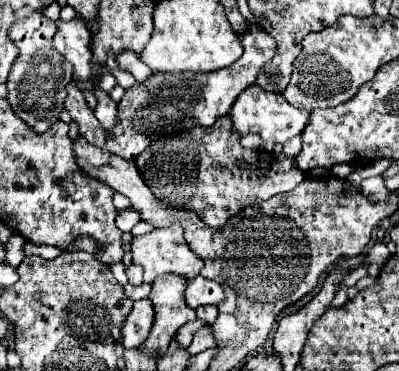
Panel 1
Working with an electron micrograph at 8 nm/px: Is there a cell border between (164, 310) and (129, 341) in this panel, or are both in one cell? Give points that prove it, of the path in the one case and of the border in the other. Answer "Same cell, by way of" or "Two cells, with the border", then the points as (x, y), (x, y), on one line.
Two cells, with the border (141, 347), (146, 342), (146, 339), (149, 337), (155, 319), (153, 303), (151, 302), (151, 300), (149, 300), (149, 297)

